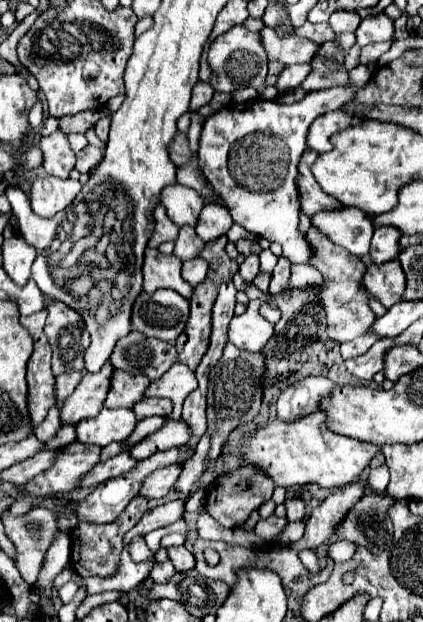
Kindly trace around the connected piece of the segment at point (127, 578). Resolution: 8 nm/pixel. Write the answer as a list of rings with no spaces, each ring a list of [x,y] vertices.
[[[125,546],[121,560],[119,560],[119,570],[111,578],[81,578],[79,574],[75,574],[73,582],[79,586],[83,584],[89,594],[97,594],[97,592],[105,592],[105,590],[129,592],[147,578],[151,566],[153,566],[153,560],[139,562],[139,564],[133,562],[129,556],[129,546]]]

